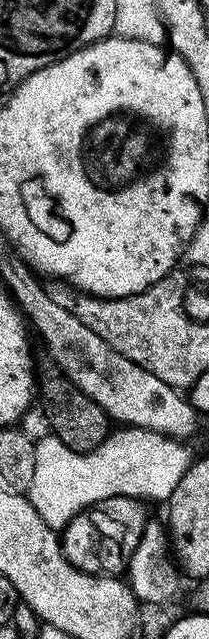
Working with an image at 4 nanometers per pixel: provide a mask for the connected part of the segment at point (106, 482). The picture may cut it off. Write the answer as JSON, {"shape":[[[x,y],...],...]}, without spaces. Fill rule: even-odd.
{"shape":[[[125,426],[124,428],[117,428],[112,431],[111,436],[103,439],[101,446],[97,446],[93,451],[83,452],[72,451],[67,444],[63,444],[54,436],[48,438],[37,438],[35,442],[35,472],[31,475],[31,484],[27,491],[29,503],[35,508],[35,512],[39,512],[39,516],[52,529],[58,532],[64,531],[65,527],[73,521],[77,514],[82,514],[89,506],[95,505],[97,502],[107,500],[111,496],[127,496],[128,498],[139,498],[142,500],[150,500],[154,498],[155,501],[164,503],[175,492],[175,488],[179,484],[179,480],[189,471],[191,465],[191,457],[189,458],[189,450],[186,443],[181,440],[174,440],[171,437],[166,437],[163,434],[157,434],[155,431],[144,430],[142,427]]]}

